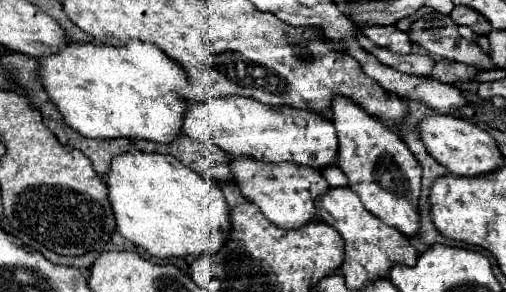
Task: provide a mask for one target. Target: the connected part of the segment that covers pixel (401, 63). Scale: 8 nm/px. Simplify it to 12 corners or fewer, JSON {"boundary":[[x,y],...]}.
{"boundary":[[360,31],[356,39],[382,65],[408,75],[428,75],[434,61],[418,53],[392,55]]}

